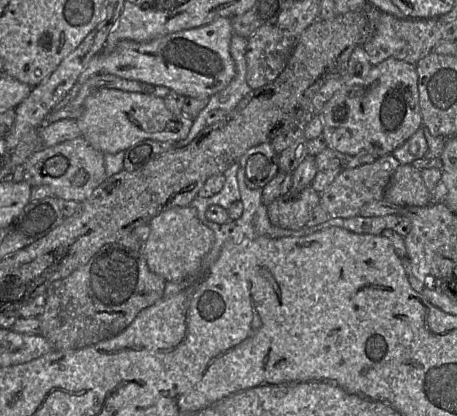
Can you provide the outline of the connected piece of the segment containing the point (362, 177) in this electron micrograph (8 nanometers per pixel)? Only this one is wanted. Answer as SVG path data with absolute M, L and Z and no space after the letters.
M388 154L377 158L372 163L342 170L334 181L320 193L320 203L330 218L351 218L359 216L361 208L372 201L384 199L385 190L398 166L399 161Z

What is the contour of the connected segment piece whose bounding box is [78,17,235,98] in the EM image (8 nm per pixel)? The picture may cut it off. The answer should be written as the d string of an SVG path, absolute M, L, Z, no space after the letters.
M218 17L209 24L181 30L145 42L121 40L112 50L101 51L89 61L78 77L81 85L97 73L108 73L151 85L161 85L183 96L211 97L224 89L235 75L230 54L233 35L230 18Z

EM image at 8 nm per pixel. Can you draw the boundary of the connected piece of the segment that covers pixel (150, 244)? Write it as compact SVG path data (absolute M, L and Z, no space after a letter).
M174 207L152 218L149 235L143 244L143 255L149 269L168 282L180 282L198 272L214 244L214 233L197 216L195 208Z

